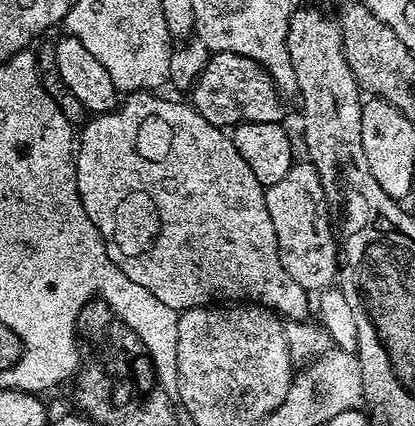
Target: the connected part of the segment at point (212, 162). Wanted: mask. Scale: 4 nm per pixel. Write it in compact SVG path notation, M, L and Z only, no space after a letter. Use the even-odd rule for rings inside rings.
M137 91L128 94L126 98L120 102L119 106L113 111L106 111L103 115L95 115L88 118L87 122L82 124L81 134L77 139L77 154L75 156L75 180L77 181L77 189L81 197L81 205L85 205L85 213L89 213L89 221L93 221L93 225L97 225L97 229L101 233L101 237L107 246L109 257L117 265L117 269L121 269L121 273L125 273L125 277L129 277L129 281L133 281L137 285L141 285L144 289L149 289L149 293L153 293L153 297L157 297L157 301L169 305L169 309L180 313L193 309L194 307L205 307L208 305L218 304L220 301L250 301L252 304L260 307L269 307L276 315L287 321L303 321L308 318L307 310L312 310L313 303L309 300L309 293L301 285L297 285L297 281L293 281L293 277L289 277L289 273L285 273L285 269L281 265L281 257L277 249L277 233L273 233L273 220L269 217L269 209L265 205L265 188L259 184L257 177L253 177L253 172L249 170L249 165L245 165L245 157L241 157L241 153L237 153L235 142L231 139L230 134L224 128L214 127L209 121L205 121L205 117L201 117L201 113L197 113L195 108L186 102L178 103L175 99L162 99L159 93L150 91Z

